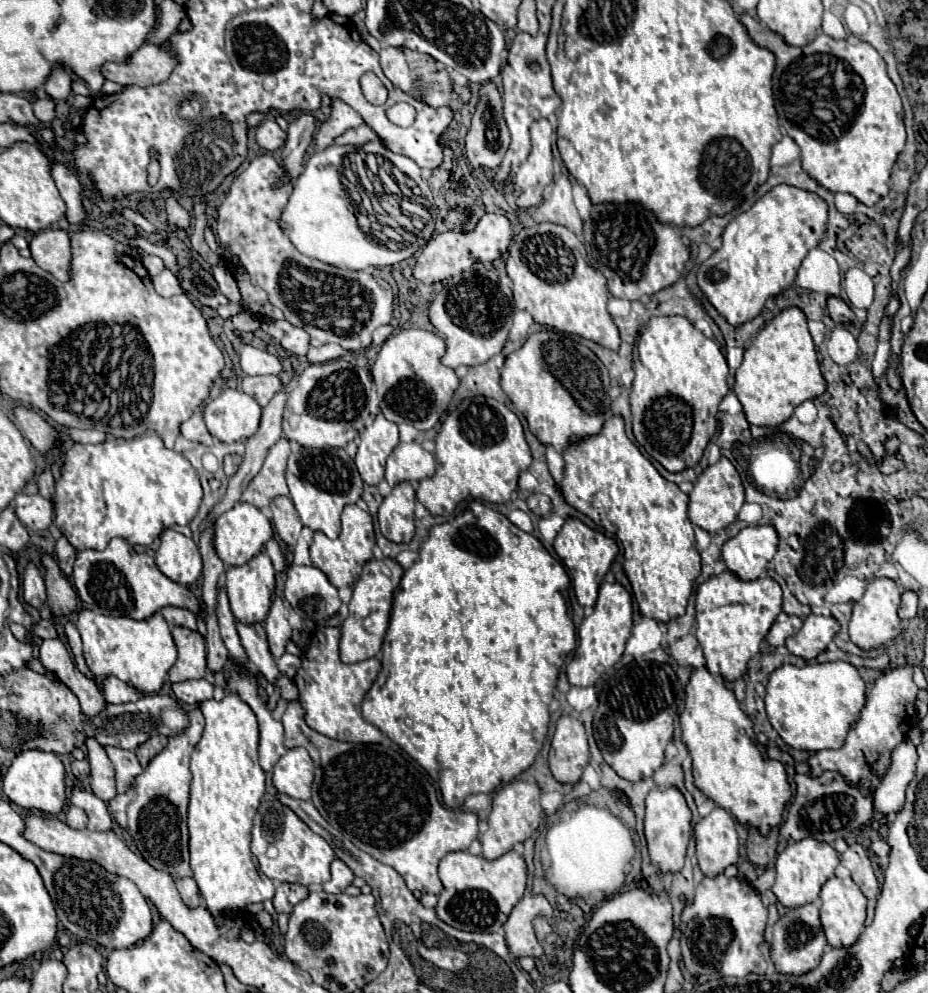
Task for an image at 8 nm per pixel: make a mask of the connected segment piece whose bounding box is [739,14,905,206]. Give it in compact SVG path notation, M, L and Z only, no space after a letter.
M747 14L739 18L749 36L763 48L777 56L777 68L773 76L775 108L779 112L779 124L799 144L805 172L831 192L849 192L865 206L875 206L889 194L889 174L897 160L897 154L905 146L903 106L895 84L887 76L887 66L881 54L863 40L835 40L825 32L817 34L813 42L797 48L789 46L781 34L765 28L765 24L753 20Z

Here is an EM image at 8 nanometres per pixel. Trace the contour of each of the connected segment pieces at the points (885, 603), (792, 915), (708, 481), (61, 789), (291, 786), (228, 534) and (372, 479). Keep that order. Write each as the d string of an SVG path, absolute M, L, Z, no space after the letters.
M891 578L871 580L865 588L863 598L853 604L853 612L851 612L851 620L849 620L851 640L863 650L871 650L871 648L883 646L887 640L897 638L903 632L901 630L901 620L897 616L899 602L901 602L901 594L899 594L897 584Z
M813 904L787 910L785 916L781 916L777 924L773 926L771 938L773 938L771 940L771 960L779 972L789 972L789 974L809 972L809 968L815 968L827 944L821 922L819 922L819 910Z
M721 456L721 460L717 464L707 466L697 476L693 490L689 492L689 520L695 526L715 534L715 532L723 530L725 526L729 526L731 522L735 522L743 502L745 502L745 492L743 492L743 482L739 478L739 472L725 456Z
M29 750L21 752L13 760L13 764L7 768L3 776L3 792L11 802L25 810L41 810L47 814L59 814L61 808L65 806L65 768L63 762L59 760L57 754L51 752L39 752L39 750Z
M291 748L273 766L273 786L277 792L297 800L311 798L313 760L305 748Z
M245 502L223 512L213 522L213 548L227 566L245 564L249 558L253 558L257 552L265 548L265 542L271 536L273 536L273 528L271 528L269 518L259 508L253 508L253 504L245 504Z
M377 414L373 424L361 434L359 450L355 456L357 470L365 484L377 486L385 474L385 460L389 452L399 444L399 430L395 422Z

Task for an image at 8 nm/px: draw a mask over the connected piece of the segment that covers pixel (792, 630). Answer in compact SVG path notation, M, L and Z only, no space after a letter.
M781 614L775 622L773 622L773 626L769 628L769 634L765 636L765 642L767 644L771 644L771 646L783 646L785 644L785 638L789 638L789 636L793 636L793 634L797 634L799 632L799 628L801 628L801 618L799 616L785 616L785 614Z

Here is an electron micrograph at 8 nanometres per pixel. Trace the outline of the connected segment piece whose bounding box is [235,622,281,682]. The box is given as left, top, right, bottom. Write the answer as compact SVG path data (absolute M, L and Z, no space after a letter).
M235 622L241 644L249 656L249 662L253 662L253 666L257 668L257 672L261 672L269 682L273 682L275 678L279 678L279 670L277 664L273 660L273 656L269 656L269 646L265 644L265 630L261 624L241 624Z

